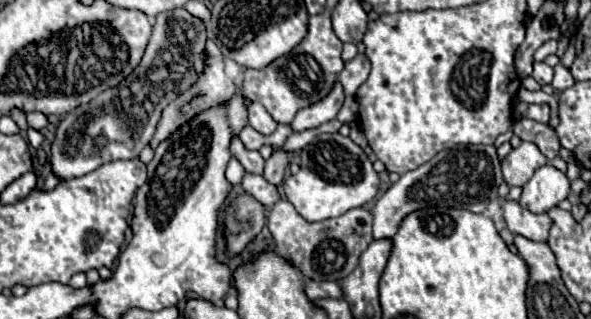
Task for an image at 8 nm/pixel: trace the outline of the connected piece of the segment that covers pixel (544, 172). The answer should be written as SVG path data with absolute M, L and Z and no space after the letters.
M545 164L535 170L529 182L523 186L519 204L535 214L555 208L561 200L569 198L571 182L565 172L557 170L551 164Z

